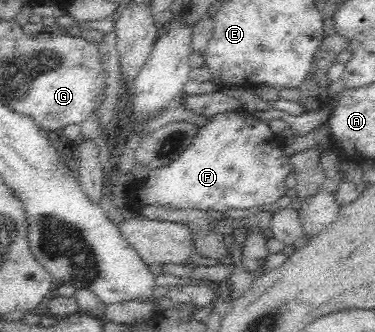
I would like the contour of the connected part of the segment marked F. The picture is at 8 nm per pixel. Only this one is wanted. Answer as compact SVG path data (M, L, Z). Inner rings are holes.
M226 111L214 115L208 124L200 128L192 145L184 150L173 162L162 168L149 170L147 178L135 182L124 194L125 206L140 211L148 206L165 209L200 209L224 212L230 208L248 210L262 204L272 204L284 196L287 190L286 176L293 170L289 160L278 148L275 134L268 122L250 117L250 112Z

